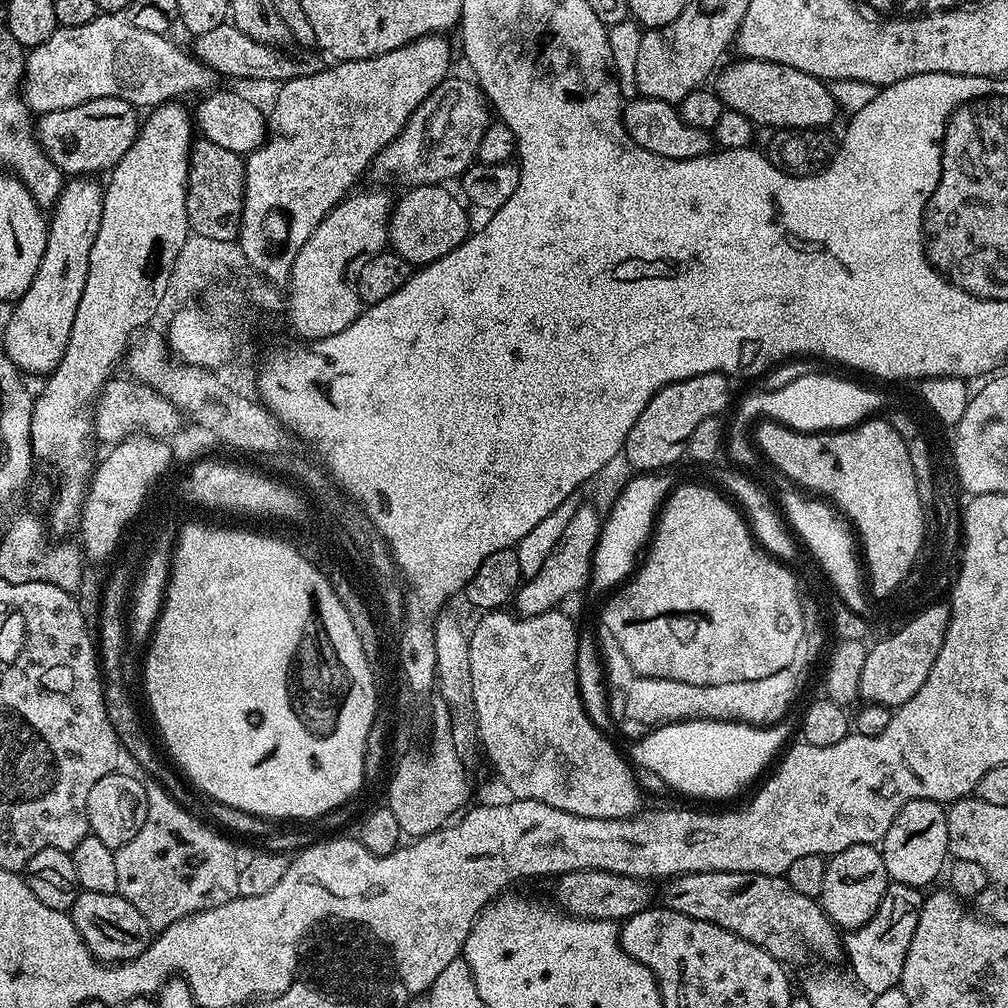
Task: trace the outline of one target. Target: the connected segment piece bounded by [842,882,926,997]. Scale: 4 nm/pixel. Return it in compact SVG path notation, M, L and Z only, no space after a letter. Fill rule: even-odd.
M889 883L874 918L861 928L851 929L845 940L843 937L842 948L848 951L848 960L852 963L851 975L855 983L873 997L899 985L902 966L906 966L906 950L910 950L920 912L926 903L924 894L909 884Z

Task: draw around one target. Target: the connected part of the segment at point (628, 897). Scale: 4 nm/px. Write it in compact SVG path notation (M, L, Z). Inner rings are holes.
M585 868L582 872L565 872L555 881L555 903L571 915L584 920L614 920L623 922L635 912L643 912L653 903L652 888L647 879L623 876L597 868Z

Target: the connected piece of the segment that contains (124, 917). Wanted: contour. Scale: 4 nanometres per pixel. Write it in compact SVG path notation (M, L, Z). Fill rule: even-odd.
M81 891L80 897L70 909L70 915L78 934L84 939L92 955L106 964L119 964L140 956L154 936L146 918L126 898L117 894Z

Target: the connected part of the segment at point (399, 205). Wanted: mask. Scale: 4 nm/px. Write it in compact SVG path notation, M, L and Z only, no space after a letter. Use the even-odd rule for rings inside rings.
M439 184L409 187L405 191L408 193L395 201L392 215L388 217L388 244L391 251L406 258L413 266L423 266L450 254L450 250L454 250L470 235L469 209L459 195L451 196L446 189Z

